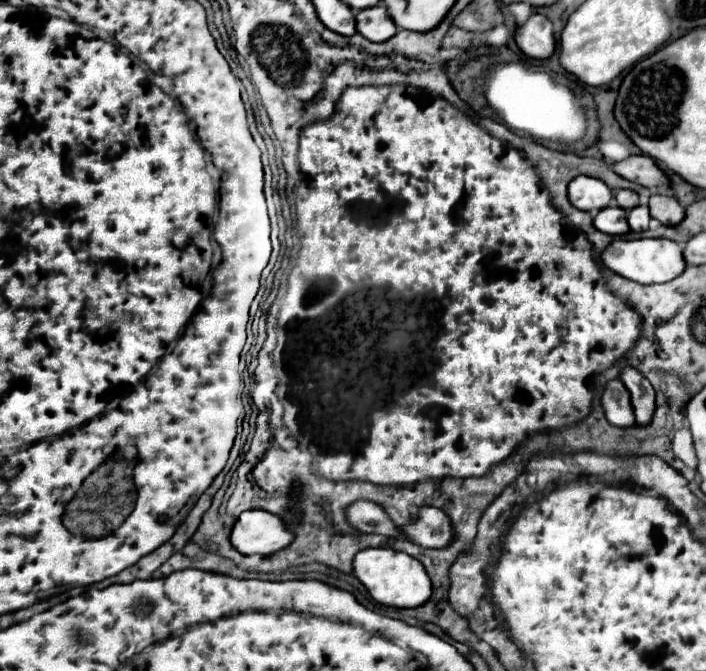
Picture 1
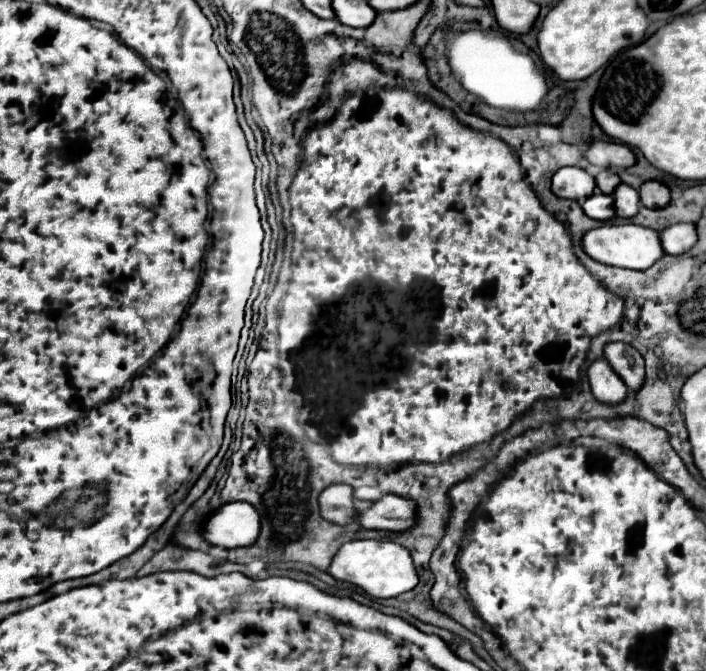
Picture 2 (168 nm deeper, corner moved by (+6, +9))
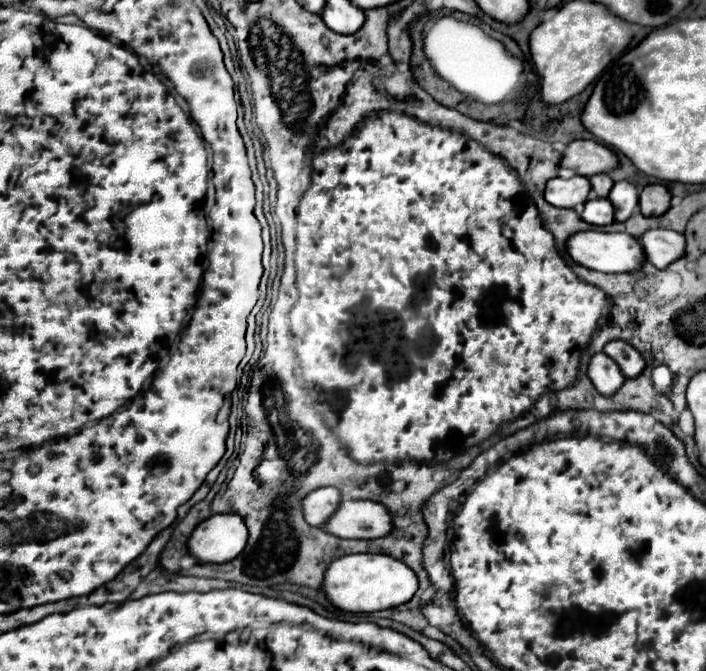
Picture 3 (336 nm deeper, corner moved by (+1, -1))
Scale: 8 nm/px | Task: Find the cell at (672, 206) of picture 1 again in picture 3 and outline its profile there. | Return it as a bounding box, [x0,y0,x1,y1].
[639,184,671,216]

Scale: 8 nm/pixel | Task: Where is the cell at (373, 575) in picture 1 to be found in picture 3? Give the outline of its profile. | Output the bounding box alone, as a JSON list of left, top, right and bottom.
[321,554,417,612]

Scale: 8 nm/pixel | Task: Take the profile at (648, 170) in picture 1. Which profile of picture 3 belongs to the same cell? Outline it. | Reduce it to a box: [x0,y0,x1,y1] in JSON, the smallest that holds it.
[559,140,617,178]

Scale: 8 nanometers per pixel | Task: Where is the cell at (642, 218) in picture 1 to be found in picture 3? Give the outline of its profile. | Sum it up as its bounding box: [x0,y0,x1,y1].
[607,182,639,222]

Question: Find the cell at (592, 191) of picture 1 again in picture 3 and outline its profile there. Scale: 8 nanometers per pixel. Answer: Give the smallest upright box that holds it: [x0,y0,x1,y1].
[545,176,591,208]

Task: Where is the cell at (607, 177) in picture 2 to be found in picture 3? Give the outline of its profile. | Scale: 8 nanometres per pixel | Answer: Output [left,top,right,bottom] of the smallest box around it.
[591,174,613,198]

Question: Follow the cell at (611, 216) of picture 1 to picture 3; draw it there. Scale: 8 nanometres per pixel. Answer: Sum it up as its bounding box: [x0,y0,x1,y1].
[581,198,613,226]

